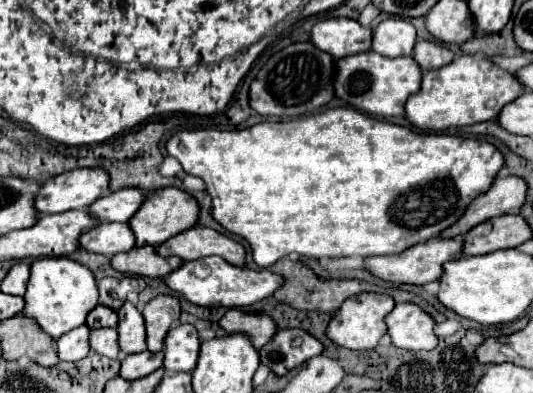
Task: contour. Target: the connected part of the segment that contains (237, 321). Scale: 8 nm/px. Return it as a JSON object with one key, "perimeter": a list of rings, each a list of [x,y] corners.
{"perimeter":[[[238,309],[226,311],[226,315],[218,323],[226,335],[232,333],[244,333],[250,337],[252,345],[260,349],[264,343],[268,343],[276,333],[276,323],[268,315],[252,315]]]}

